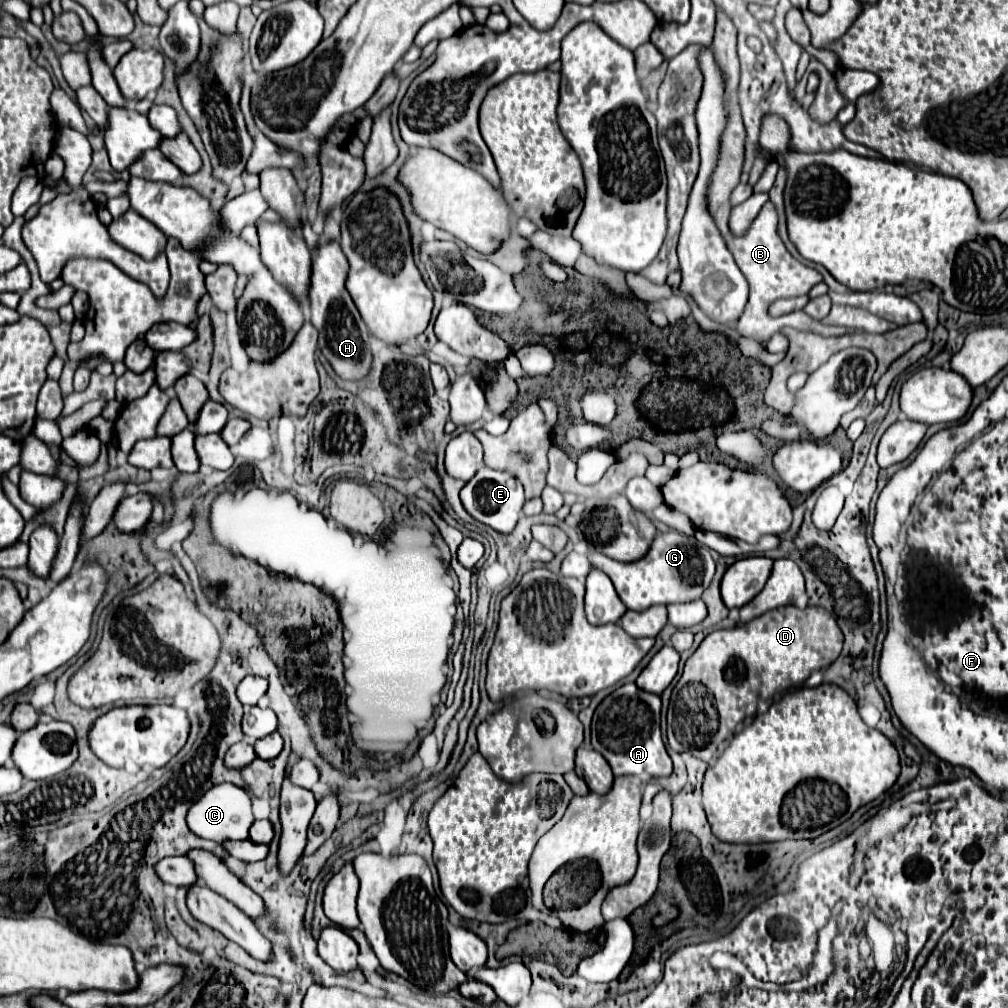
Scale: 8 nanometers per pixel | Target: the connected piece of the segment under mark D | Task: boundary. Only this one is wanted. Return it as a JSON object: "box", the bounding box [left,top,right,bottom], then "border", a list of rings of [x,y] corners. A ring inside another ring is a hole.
{"box":[683,605,843,761],"border":[[[789,605],[789,607],[773,609],[773,611],[757,617],[749,623],[737,625],[731,629],[717,629],[717,631],[709,633],[703,639],[703,643],[699,645],[699,649],[687,659],[685,671],[683,671],[683,679],[693,681],[693,683],[701,683],[709,689],[709,693],[715,697],[713,707],[719,713],[719,727],[709,737],[709,741],[705,741],[701,745],[703,749],[701,749],[699,757],[703,757],[703,761],[709,761],[713,755],[717,755],[719,743],[723,743],[727,737],[731,737],[735,733],[735,727],[745,717],[755,715],[757,705],[761,701],[767,701],[775,693],[785,691],[789,687],[803,685],[807,679],[807,673],[829,667],[841,655],[841,649],[843,649],[843,633],[841,633],[837,621],[833,619],[833,615],[825,607],[799,609],[799,607]]]}

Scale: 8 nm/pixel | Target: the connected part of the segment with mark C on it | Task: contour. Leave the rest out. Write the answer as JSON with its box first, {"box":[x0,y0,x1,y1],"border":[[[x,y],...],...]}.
{"box":[187,783,255,845],"border":[[[221,783],[211,787],[187,813],[189,829],[203,839],[223,845],[225,841],[245,841],[249,839],[249,829],[255,817],[251,813],[251,795],[233,783]]]}

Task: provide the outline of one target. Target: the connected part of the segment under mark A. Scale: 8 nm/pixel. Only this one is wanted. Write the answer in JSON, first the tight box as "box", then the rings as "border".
{"box":[591,683,673,777],"border":[[[625,683],[605,697],[593,715],[591,745],[599,751],[613,769],[613,775],[643,775],[667,777],[673,771],[659,727],[661,699],[655,693],[641,691],[635,683]]]}

